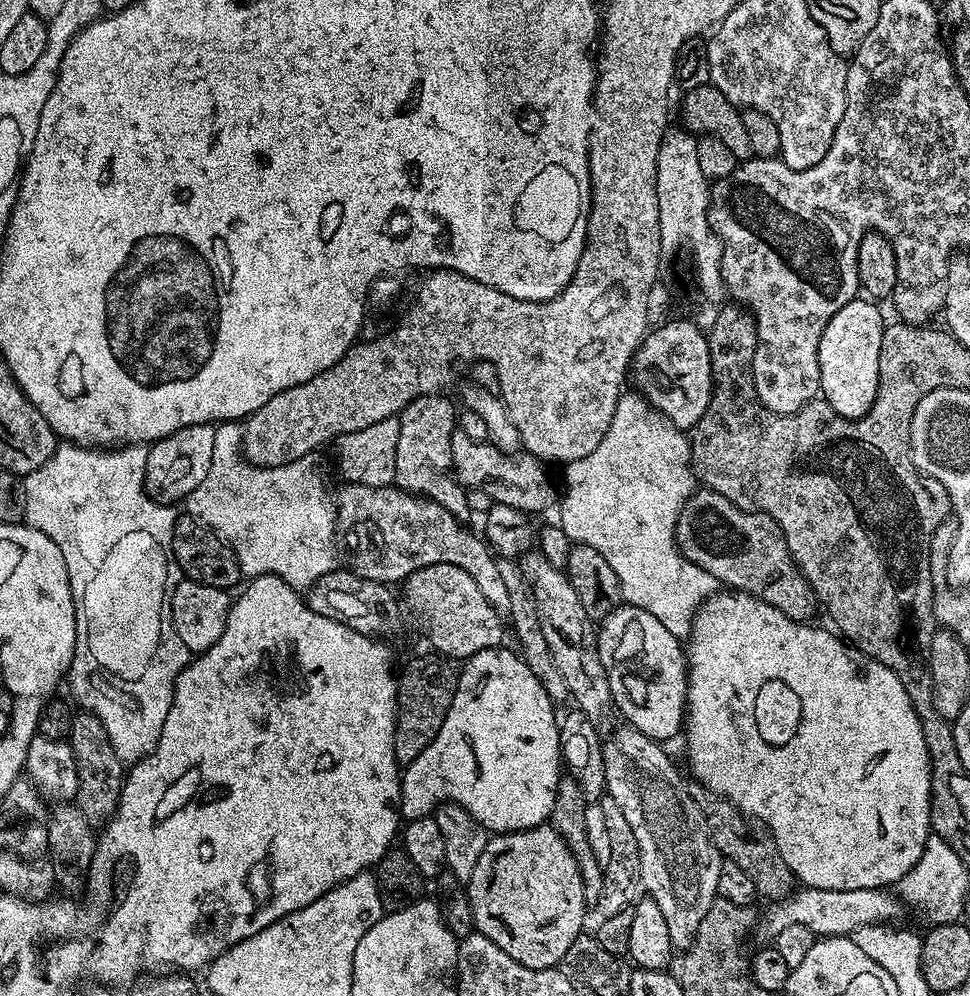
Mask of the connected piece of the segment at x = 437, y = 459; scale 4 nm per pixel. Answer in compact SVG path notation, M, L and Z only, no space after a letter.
M444 394L419 396L411 400L400 413L401 430L398 437L397 472L395 487L411 492L413 496L425 496L438 502L457 521L469 519L468 493L452 471L452 436L458 430L458 408Z

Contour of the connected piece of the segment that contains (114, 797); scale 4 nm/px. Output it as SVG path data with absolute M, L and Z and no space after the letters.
M80 710L73 715L66 739L72 745L78 766L78 790L74 803L89 821L107 821L120 803L120 787L126 775L125 761L120 759L114 746L110 746L110 734L106 734L106 726L102 726L100 719L92 712Z

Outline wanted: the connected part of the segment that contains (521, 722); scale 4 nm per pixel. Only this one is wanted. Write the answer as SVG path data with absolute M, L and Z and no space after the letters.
M501 646L498 648L487 648L478 654L469 656L467 660L463 661L456 677L454 702L450 702L450 710L442 722L442 730L438 730L434 742L430 746L426 746L426 750L422 750L422 754L418 754L418 758L414 758L414 762L410 762L403 769L400 778L401 817L405 821L410 821L414 818L430 816L435 813L436 807L440 804L451 801L454 804L461 804L466 811L474 814L474 818L478 818L478 822L482 822L482 826L487 828L489 833L492 834L521 832L527 828L537 828L539 824L545 823L552 815L554 798L556 797L556 791L560 785L560 777L562 775L560 724L558 723L558 714L556 716L555 710L557 709L554 707L550 697L547 696L546 690L542 688L542 683L535 677L533 670L530 670L519 651L514 650L514 652L511 652L508 646Z

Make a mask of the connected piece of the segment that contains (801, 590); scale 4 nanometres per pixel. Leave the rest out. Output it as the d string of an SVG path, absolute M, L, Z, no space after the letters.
M701 487L693 491L680 512L676 543L687 560L702 566L721 585L751 592L794 620L809 619L814 601L812 586L792 561L784 537L767 516L745 510L720 492Z

